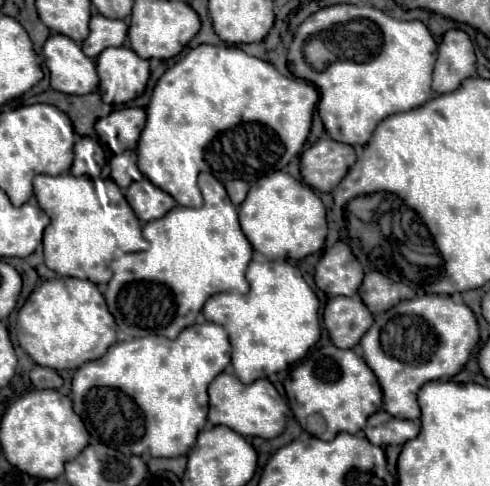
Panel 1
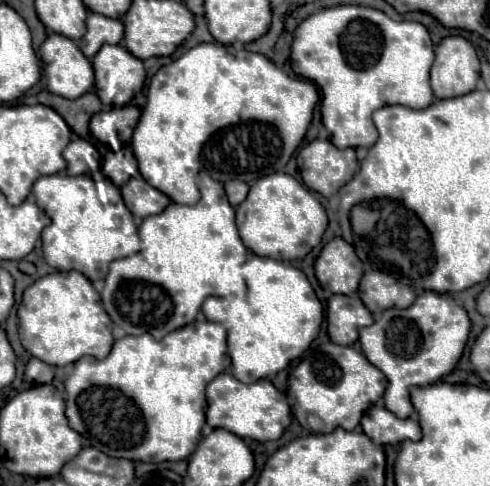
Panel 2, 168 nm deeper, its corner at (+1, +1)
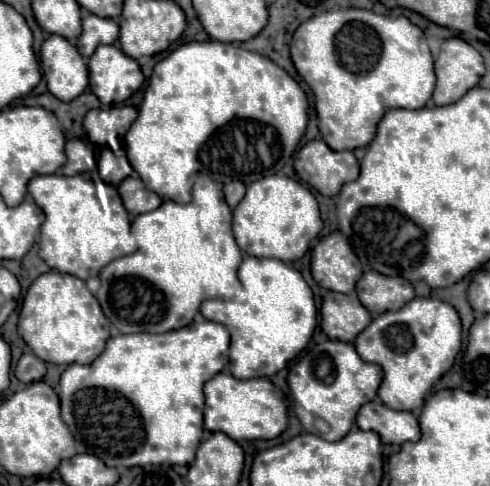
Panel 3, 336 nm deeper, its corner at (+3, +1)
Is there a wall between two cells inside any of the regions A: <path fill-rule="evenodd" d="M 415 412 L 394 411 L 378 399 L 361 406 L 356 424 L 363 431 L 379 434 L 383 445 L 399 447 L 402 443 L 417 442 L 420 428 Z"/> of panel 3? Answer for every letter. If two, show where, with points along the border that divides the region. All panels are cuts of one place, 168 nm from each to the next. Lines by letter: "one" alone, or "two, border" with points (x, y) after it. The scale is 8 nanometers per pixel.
A: one

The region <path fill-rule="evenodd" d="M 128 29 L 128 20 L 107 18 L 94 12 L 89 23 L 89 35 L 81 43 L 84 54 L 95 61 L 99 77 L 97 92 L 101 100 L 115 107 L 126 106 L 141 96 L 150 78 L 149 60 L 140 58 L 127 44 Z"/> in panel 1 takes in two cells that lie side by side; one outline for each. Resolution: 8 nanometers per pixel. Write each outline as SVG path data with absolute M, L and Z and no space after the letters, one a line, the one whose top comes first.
M94 12L89 23L89 35L81 43L84 54L96 61L105 48L127 44L128 29L128 20L107 18Z
M128 44L105 48L97 56L95 65L99 77L97 92L100 93L101 100L115 107L126 106L128 102L141 96L150 78L149 60L140 58Z

